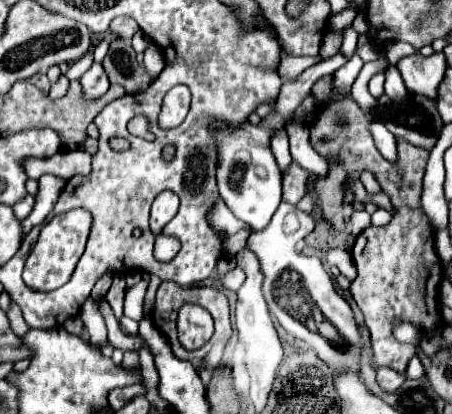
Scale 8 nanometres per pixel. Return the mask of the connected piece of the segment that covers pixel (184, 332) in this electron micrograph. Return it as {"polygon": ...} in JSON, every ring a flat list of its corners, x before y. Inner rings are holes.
{"polygon":[[185,304,178,312,177,331,179,343,187,349,203,347,214,333,214,321,210,313,201,306]]}

